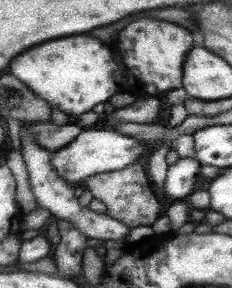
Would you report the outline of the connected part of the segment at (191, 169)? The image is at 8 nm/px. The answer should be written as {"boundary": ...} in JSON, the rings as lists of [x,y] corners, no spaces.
{"boundary":[[[180,158],[166,173],[163,189],[171,199],[184,201],[194,193],[201,165],[197,159]]]}

